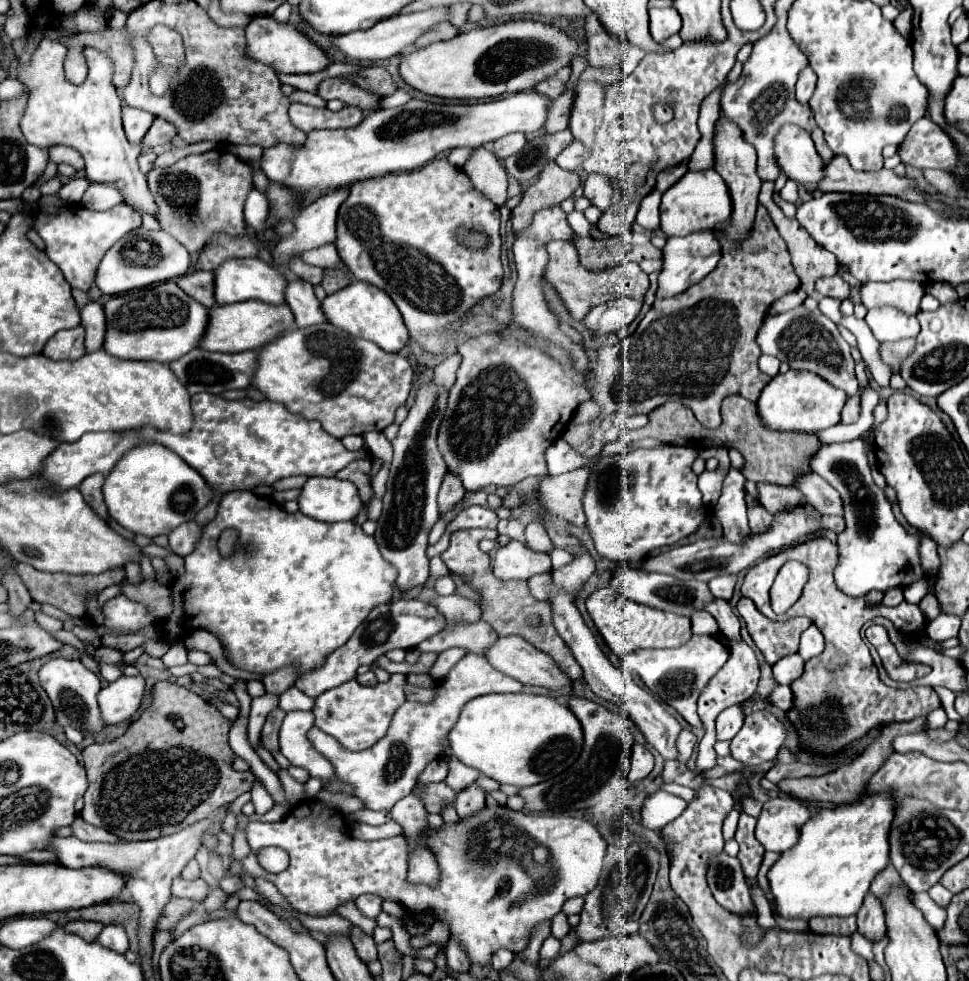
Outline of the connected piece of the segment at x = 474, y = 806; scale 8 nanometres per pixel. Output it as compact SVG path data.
M468 786L466 790L458 792L456 802L454 802L454 808L460 818L466 818L466 816L472 816L474 812L480 812L484 806L486 806L486 794L484 794L484 790L480 790L476 786Z

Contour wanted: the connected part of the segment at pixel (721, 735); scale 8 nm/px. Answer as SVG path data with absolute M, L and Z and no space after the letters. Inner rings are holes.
M732 706L732 708L726 708L718 720L716 720L716 734L718 734L718 740L732 740L738 730L742 728L744 724L744 712L742 712L742 706Z

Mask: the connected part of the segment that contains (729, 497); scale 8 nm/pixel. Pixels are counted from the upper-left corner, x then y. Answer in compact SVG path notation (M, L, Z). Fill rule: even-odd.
M730 464L722 484L722 496L718 500L722 506L716 504L716 516L722 522L724 536L736 544L742 544L750 534L744 494L744 476Z

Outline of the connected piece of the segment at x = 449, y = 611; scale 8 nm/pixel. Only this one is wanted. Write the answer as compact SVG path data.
M438 596L436 608L446 616L446 622L474 622L480 620L480 608L468 598L462 596Z

